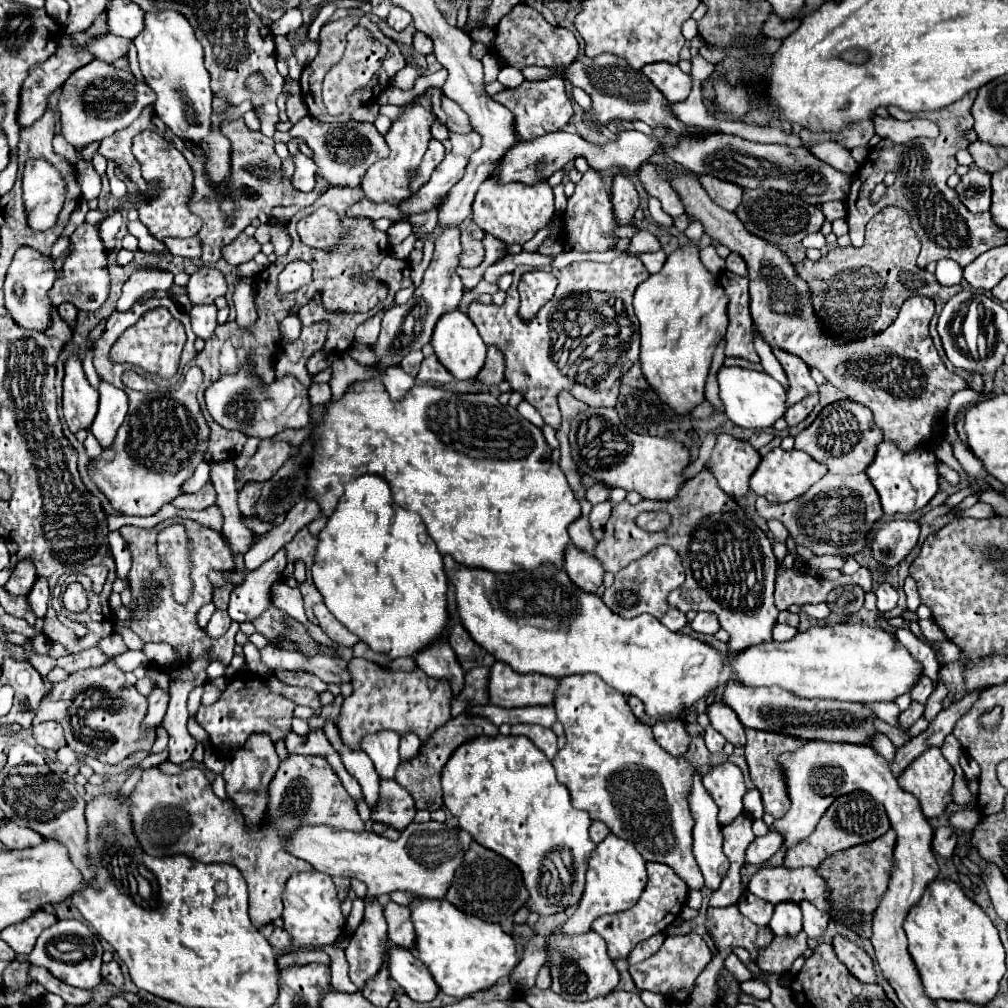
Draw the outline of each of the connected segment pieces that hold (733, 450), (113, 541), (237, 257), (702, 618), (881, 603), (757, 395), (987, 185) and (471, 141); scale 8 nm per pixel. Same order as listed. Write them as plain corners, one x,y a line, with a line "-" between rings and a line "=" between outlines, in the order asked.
719,434
705,468
711,470
719,488
729,498
737,500
749,492
749,478
757,470
759,462
761,456
749,442
=
119,530
109,532
109,546
111,546
111,554
117,564
117,578
125,580
129,574
129,568
131,568
131,552
127,548
127,542
121,538
=
241,232
225,250
223,250
223,260
227,260
233,266
239,266
243,262
253,260
253,256
261,250
261,244
253,238
=
697,612
697,616
689,622
689,626
697,634
715,634
719,630
717,618
713,618
713,614
709,612
=
887,582
881,584
875,594
877,594
877,610
879,612
889,612
889,610
893,610
897,606
899,594
891,584
887,584
=
723,366
719,370
719,398
723,402
725,414
741,428
751,428
751,430
765,430
771,428
787,410
785,400
785,388
771,378
765,372
755,372
749,368
727,368
=
971,168
957,184
959,200
971,212
987,212
991,208
991,176
979,168
=
449,132
449,140
453,144
453,154
461,154
461,156
471,156
475,150
479,150
481,146
481,136
471,132
471,134
455,134
455,132

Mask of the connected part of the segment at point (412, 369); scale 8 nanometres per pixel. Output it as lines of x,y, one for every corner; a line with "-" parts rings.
420,350
411,351
400,362
400,366
406,373
410,374
412,377
415,378
423,359
424,355

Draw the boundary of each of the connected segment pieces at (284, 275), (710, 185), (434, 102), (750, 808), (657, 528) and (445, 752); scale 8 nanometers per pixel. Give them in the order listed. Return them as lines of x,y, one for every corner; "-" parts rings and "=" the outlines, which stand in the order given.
297,260
297,262
291,262
291,266
279,274
279,292
281,294
293,292
309,282
311,282
311,266
307,262
=
701,176
701,186
705,188
709,198
717,206
721,206
721,208
725,208
729,212
735,210
737,202
741,202
741,190
743,190
741,186
737,188
731,182
723,182
723,180
717,180
713,176
=
429,86
427,90
431,92
431,106
433,106
433,112
435,112
435,114
437,114
437,118
445,124
445,122
447,122
447,116
445,116
445,112
443,112
443,108
441,108
443,90
441,90
441,88
437,88
437,86
=
749,790
743,796
743,804
745,804
745,814
753,820
759,820
763,816
763,802
759,796
759,790
=
643,512
635,518
635,524
645,532
661,532
671,524
671,516
667,512
=
465,714
451,718
445,726
441,726
437,732
431,734
429,740
425,740
419,748
419,754
411,760
401,760
397,772
395,772
395,782
399,786
403,786
405,790
409,790
409,794
415,800
415,808
417,810
437,810
443,806
443,790
441,790
441,770
447,762
447,758
451,758
451,754
467,740
479,738
479,736
497,736
499,728
493,726
491,722
485,722
485,718
465,718

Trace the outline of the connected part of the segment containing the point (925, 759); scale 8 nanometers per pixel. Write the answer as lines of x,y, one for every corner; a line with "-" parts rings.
929,748
905,768
899,776
899,786
919,798
927,818
937,818
953,802
953,796
949,794
953,776
953,766
945,760
941,750

